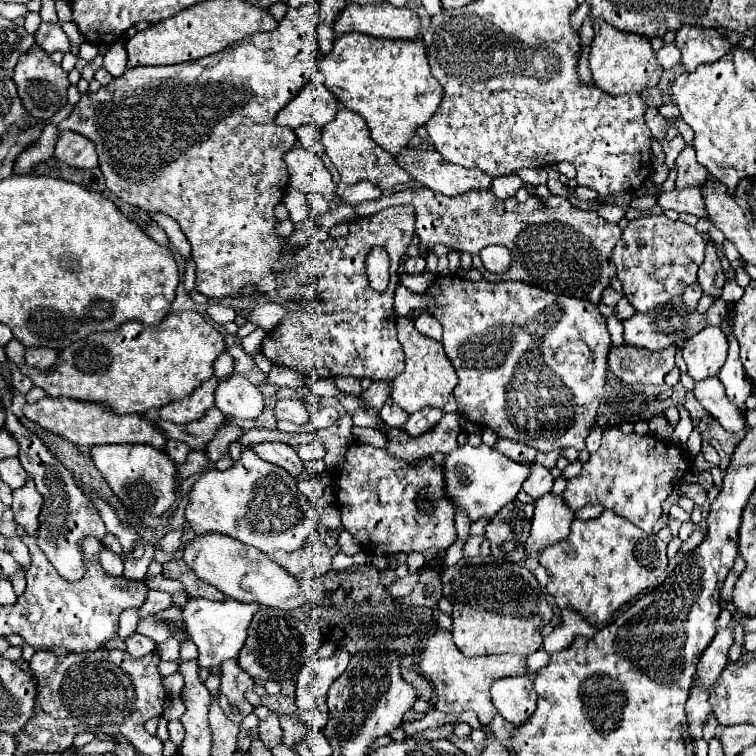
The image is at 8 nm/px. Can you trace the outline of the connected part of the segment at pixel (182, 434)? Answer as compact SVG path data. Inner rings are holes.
M213 407L211 411L207 411L207 415L203 419L187 423L187 425L177 425L177 423L163 421L163 419L151 419L151 423L167 439L183 441L191 449L205 449L205 445L213 439L215 431L225 423L225 419L223 419L223 413Z

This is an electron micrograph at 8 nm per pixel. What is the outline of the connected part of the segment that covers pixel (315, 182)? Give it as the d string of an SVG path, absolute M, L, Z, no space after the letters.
M293 147L283 155L283 161L289 171L289 187L307 193L321 193L327 201L335 199L337 185L331 181L331 173L319 157L309 153L303 147Z

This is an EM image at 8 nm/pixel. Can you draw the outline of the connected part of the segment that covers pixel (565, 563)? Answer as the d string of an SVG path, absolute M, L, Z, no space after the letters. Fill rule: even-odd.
M613 511L591 521L575 519L567 541L559 541L541 553L539 563L549 575L547 593L559 609L573 609L591 625L607 621L621 605L661 585L668 576L667 545L655 537L655 547L641 547L643 541L647 541L647 533Z

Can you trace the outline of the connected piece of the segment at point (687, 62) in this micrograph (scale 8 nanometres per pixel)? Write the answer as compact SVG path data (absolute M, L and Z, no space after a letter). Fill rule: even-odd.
M683 25L677 31L677 47L683 55L683 67L687 73L695 71L701 63L715 63L719 57L727 55L735 45L729 43L717 29Z

